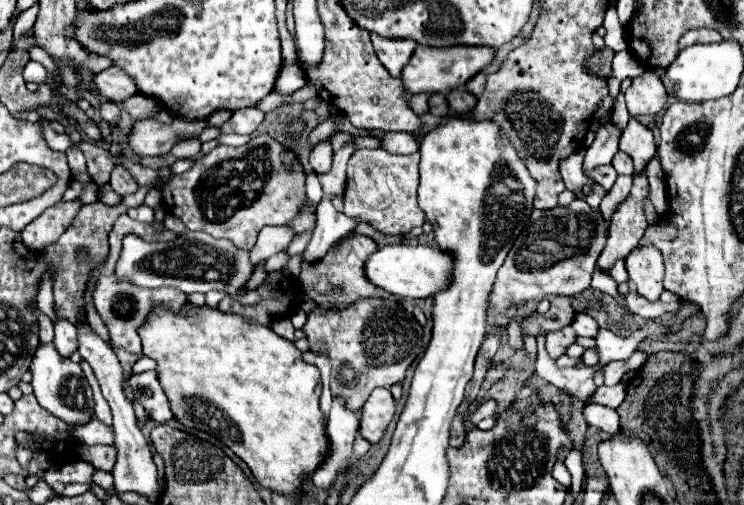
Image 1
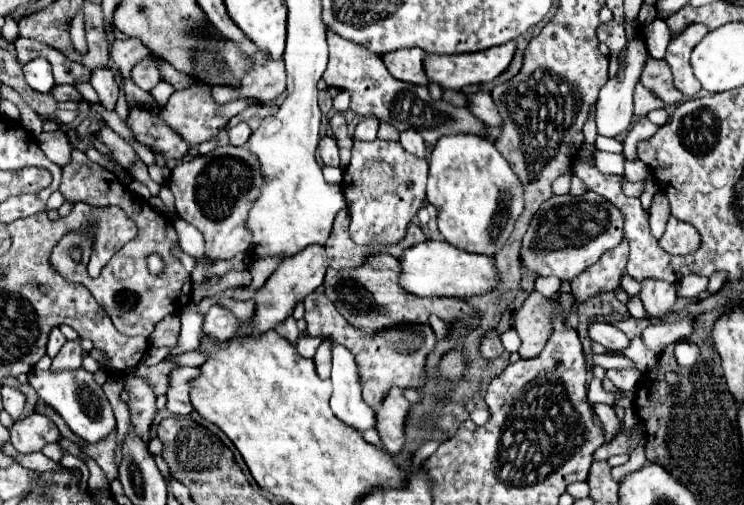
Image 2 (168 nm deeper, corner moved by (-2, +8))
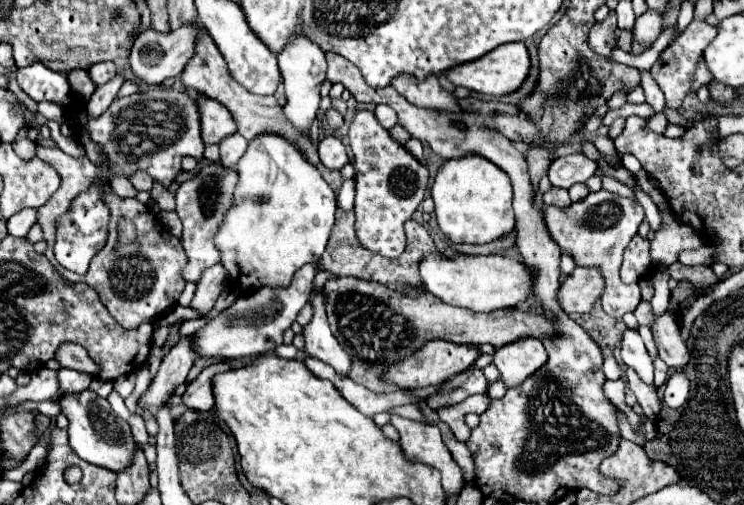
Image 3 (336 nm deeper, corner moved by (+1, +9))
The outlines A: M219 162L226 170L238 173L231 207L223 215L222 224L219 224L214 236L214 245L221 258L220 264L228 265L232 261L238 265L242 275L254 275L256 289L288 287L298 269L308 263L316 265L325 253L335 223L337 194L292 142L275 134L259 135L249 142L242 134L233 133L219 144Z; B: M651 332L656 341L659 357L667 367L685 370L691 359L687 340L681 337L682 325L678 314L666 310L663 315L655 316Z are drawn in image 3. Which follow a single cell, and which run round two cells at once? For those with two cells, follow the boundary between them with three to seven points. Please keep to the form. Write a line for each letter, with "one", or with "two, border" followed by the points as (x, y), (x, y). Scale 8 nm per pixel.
A: two, border (249, 142), (245, 153), (236, 163), (235, 169), (237, 171)
B: one

